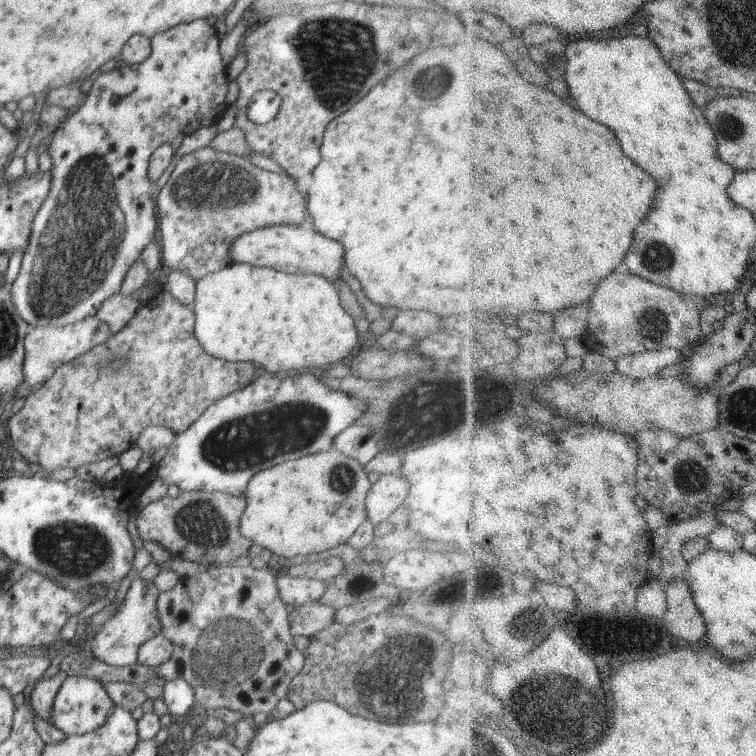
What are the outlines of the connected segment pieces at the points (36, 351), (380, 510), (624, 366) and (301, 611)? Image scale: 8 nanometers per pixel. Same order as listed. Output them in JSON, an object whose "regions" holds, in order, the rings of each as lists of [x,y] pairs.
{"regions":[[[[92,316],[68,325],[36,325],[27,331],[24,339],[25,359],[23,362],[24,384],[19,388],[19,392],[11,396],[24,397],[33,390],[40,388],[60,366],[71,363],[78,356],[84,356],[86,352],[104,344],[111,336],[110,327],[104,322],[100,322],[97,316]]],[[[401,470],[382,473],[366,494],[367,518],[373,525],[388,521],[390,514],[404,504],[409,490],[409,481]]],[[[662,349],[644,352],[620,359],[618,371],[624,376],[632,376],[636,380],[644,380],[658,376],[669,366],[674,366],[687,357],[687,353],[676,349]]],[[[319,601],[306,603],[291,609],[287,616],[293,636],[311,637],[316,632],[330,627],[335,620],[336,606],[322,604]]]]}

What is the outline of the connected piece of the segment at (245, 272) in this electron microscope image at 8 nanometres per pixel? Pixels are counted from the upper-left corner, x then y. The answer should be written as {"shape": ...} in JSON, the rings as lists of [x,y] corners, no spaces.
{"shape":[[[232,263],[221,268],[218,272],[213,272],[211,275],[200,278],[198,282],[195,282],[195,288],[195,301],[192,306],[195,314],[194,332],[197,341],[202,345],[202,348],[212,357],[230,362],[254,363],[257,367],[263,368],[266,372],[275,375],[300,371],[324,372],[346,359],[346,356],[349,356],[357,342],[360,340],[352,316],[350,316],[340,304],[340,296],[338,296],[337,288],[334,287],[333,284],[330,284],[323,276],[296,273],[282,274],[282,272],[276,272],[274,268],[270,267]]]}

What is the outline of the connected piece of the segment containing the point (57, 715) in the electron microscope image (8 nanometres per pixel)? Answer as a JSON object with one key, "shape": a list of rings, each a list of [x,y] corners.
{"shape":[[[64,676],[56,693],[50,722],[66,735],[86,734],[98,730],[110,716],[115,703],[106,692],[104,685],[93,677]]]}

